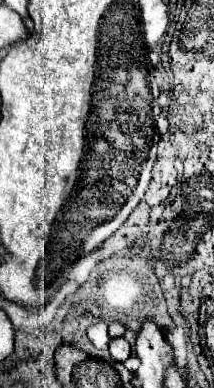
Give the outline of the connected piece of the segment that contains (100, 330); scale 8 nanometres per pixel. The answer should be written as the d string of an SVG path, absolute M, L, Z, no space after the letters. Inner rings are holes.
M95 323L87 329L87 335L91 339L91 343L97 347L97 349L107 349L109 345L109 335L107 335L107 325L105 323Z

